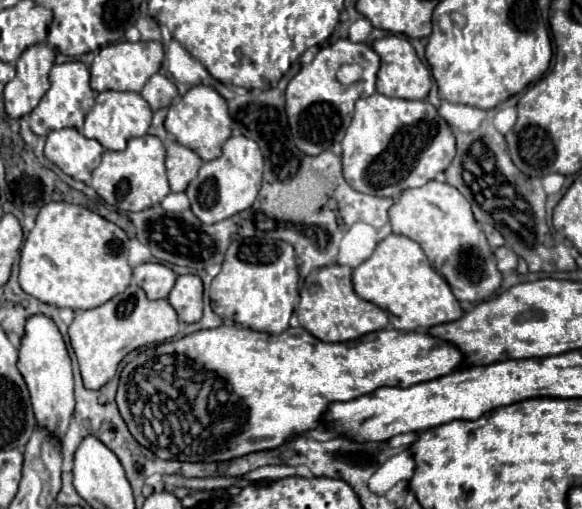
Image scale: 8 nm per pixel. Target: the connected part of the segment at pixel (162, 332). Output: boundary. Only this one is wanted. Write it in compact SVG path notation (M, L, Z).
M130 284L122 294L114 296L106 304L92 310L78 310L74 322L68 328L68 336L80 364L84 386L94 390L112 380L112 376L118 372L118 364L128 352L146 344L160 344L160 340L170 340L178 334L178 330L178 314L166 298L148 300L140 286Z

